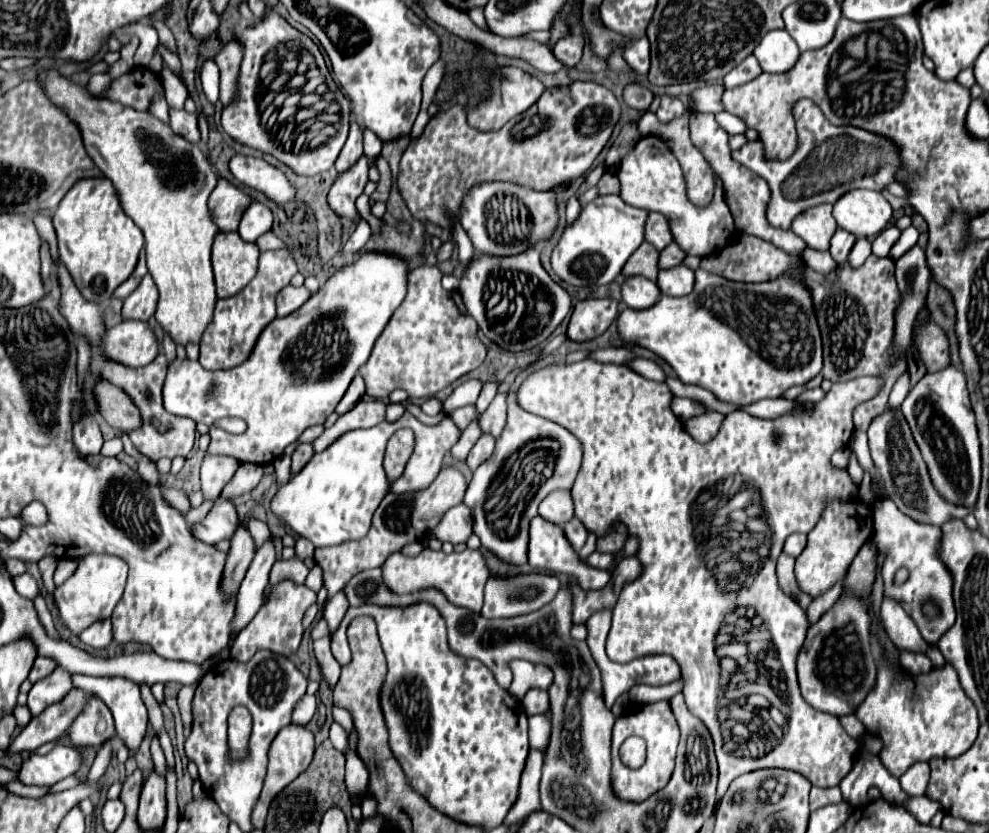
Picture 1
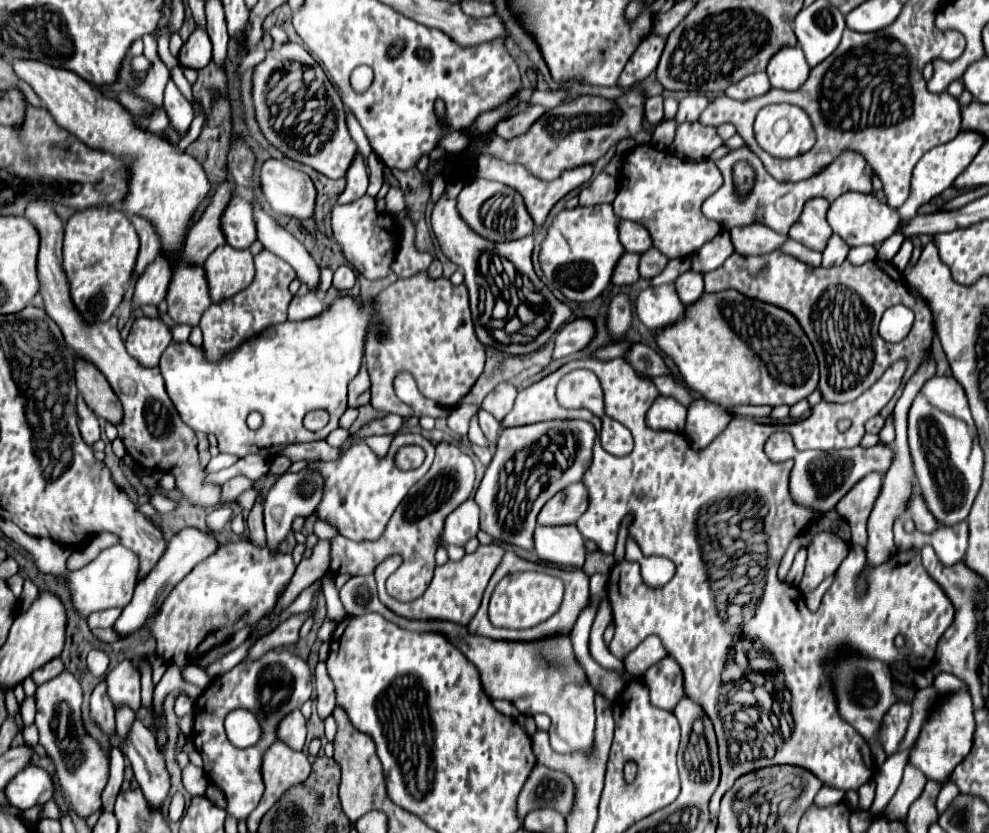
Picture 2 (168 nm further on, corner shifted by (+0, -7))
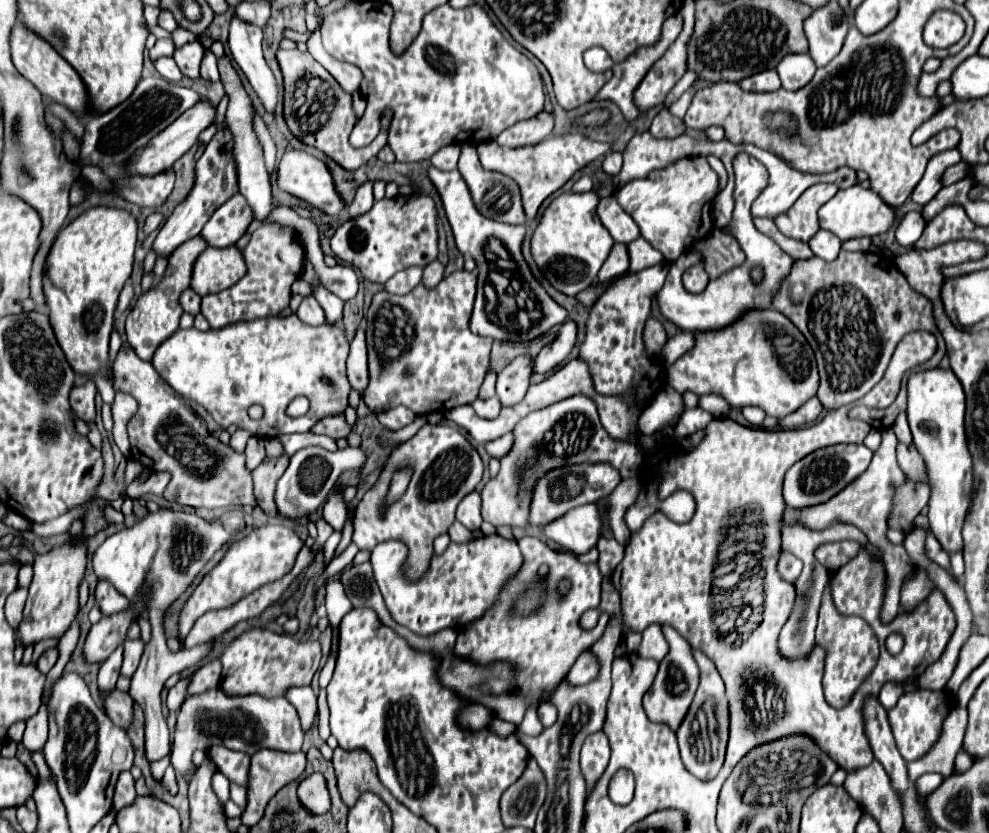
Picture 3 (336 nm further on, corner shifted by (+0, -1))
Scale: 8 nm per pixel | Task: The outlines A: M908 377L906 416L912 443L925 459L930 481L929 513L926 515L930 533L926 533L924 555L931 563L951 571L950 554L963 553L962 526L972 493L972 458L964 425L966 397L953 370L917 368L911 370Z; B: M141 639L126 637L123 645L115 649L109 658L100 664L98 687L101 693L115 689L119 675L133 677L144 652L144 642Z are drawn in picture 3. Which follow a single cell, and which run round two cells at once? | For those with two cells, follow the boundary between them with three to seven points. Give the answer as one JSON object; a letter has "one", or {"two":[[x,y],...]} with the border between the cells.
{"A":{"two":[[930,533],[933,534],[937,542],[949,554]]},"B":{"two":[[122,645],[123,656],[119,670],[120,674]]}}

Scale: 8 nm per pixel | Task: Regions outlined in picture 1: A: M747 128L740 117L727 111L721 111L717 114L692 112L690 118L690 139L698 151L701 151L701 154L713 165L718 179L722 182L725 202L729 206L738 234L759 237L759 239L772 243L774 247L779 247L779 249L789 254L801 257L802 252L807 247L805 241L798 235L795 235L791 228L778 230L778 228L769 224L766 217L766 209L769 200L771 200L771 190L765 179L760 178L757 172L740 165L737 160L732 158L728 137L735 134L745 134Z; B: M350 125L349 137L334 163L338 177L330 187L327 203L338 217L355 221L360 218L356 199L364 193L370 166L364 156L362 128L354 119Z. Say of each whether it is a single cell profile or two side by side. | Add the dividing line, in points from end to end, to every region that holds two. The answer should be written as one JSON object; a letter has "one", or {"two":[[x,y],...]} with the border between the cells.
{"A":{"two":[[714,114],[716,122],[730,135]]},"B":{"two":[[363,156],[350,166],[338,174]]}}

